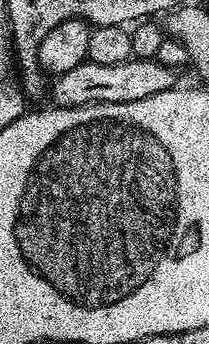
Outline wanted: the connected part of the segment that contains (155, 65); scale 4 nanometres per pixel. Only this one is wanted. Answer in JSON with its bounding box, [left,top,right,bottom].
[52,57,179,106]

